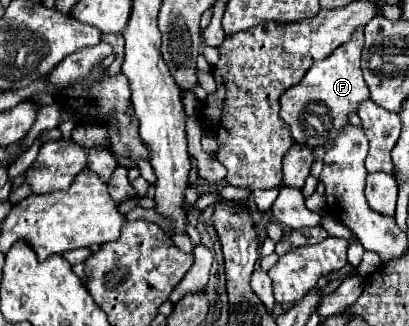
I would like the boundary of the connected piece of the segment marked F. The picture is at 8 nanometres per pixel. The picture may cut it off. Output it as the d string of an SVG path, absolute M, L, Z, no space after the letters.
M357 29L349 43L343 43L333 55L315 63L301 83L293 85L281 95L279 117L291 131L291 137L297 145L311 149L331 145L339 137L339 131L349 125L349 115L357 113L359 103L367 99L367 83L361 75L361 49L363 29Z

